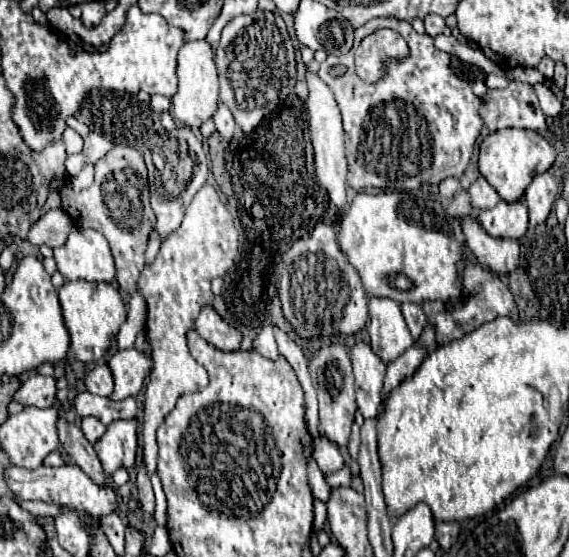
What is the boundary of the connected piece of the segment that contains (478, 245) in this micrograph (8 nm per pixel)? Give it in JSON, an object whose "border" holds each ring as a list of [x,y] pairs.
{"border":[[[475,215],[459,217],[467,247],[477,257],[479,265],[491,269],[497,275],[511,273],[519,263],[519,243],[517,239],[501,239],[485,233]]]}

